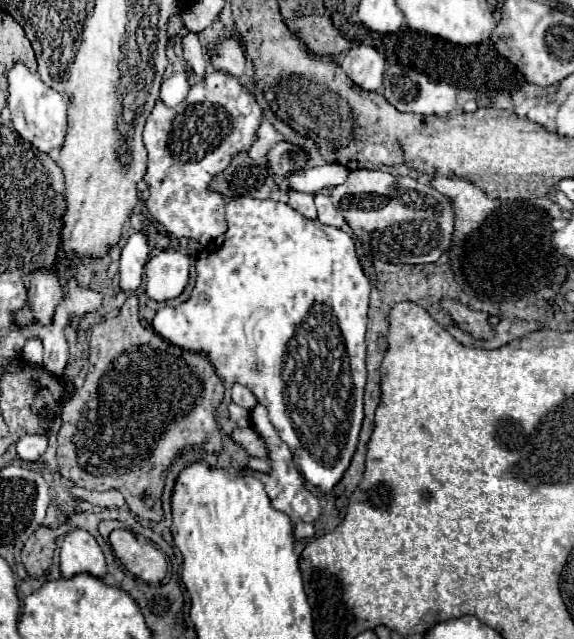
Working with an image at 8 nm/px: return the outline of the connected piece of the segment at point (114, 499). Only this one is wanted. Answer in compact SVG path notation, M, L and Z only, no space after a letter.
M71 487L71 493L79 499L85 499L89 501L91 505L95 507L123 507L125 505L125 499L119 491L105 491L105 493L99 493L99 491L87 491L87 489L81 489L81 487Z

